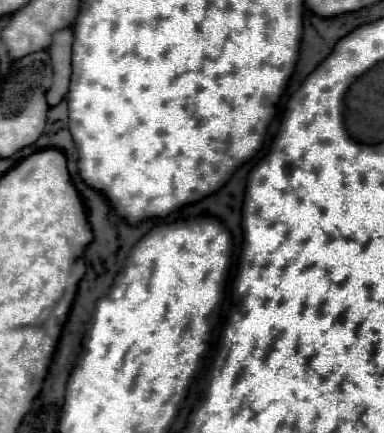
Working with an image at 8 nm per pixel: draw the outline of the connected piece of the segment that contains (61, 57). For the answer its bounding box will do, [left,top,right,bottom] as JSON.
[48,28,72,106]

